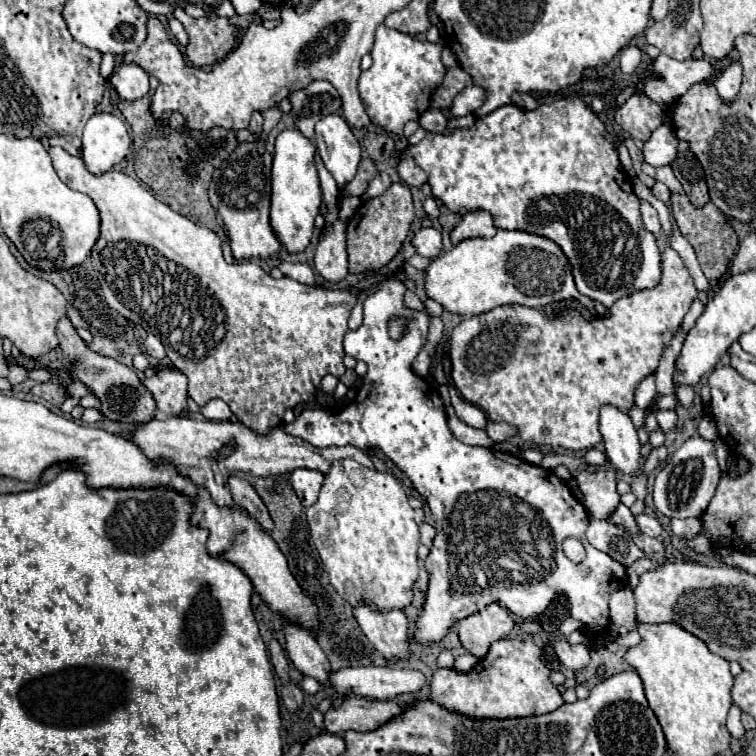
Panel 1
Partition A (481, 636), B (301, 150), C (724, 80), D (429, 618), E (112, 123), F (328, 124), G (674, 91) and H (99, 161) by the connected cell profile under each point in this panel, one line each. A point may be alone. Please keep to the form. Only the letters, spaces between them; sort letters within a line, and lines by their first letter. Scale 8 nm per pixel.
A
B
C
D
E H
F
G

